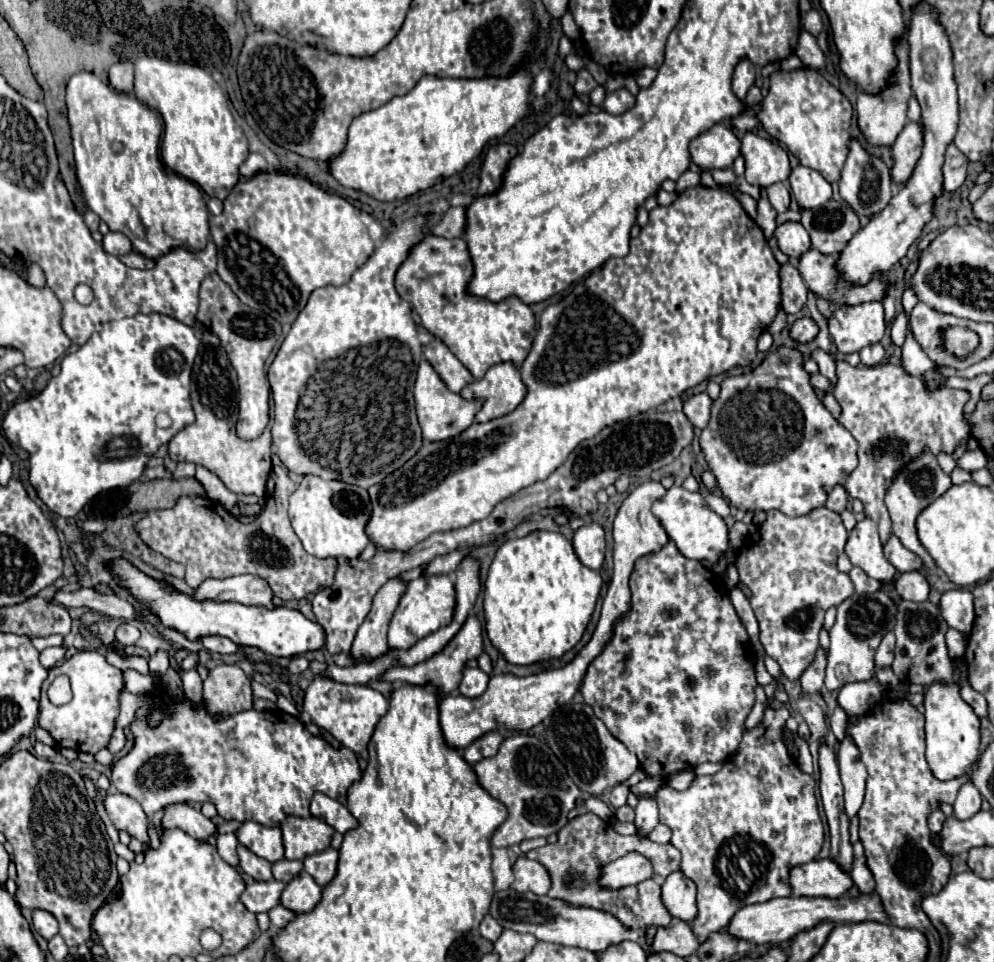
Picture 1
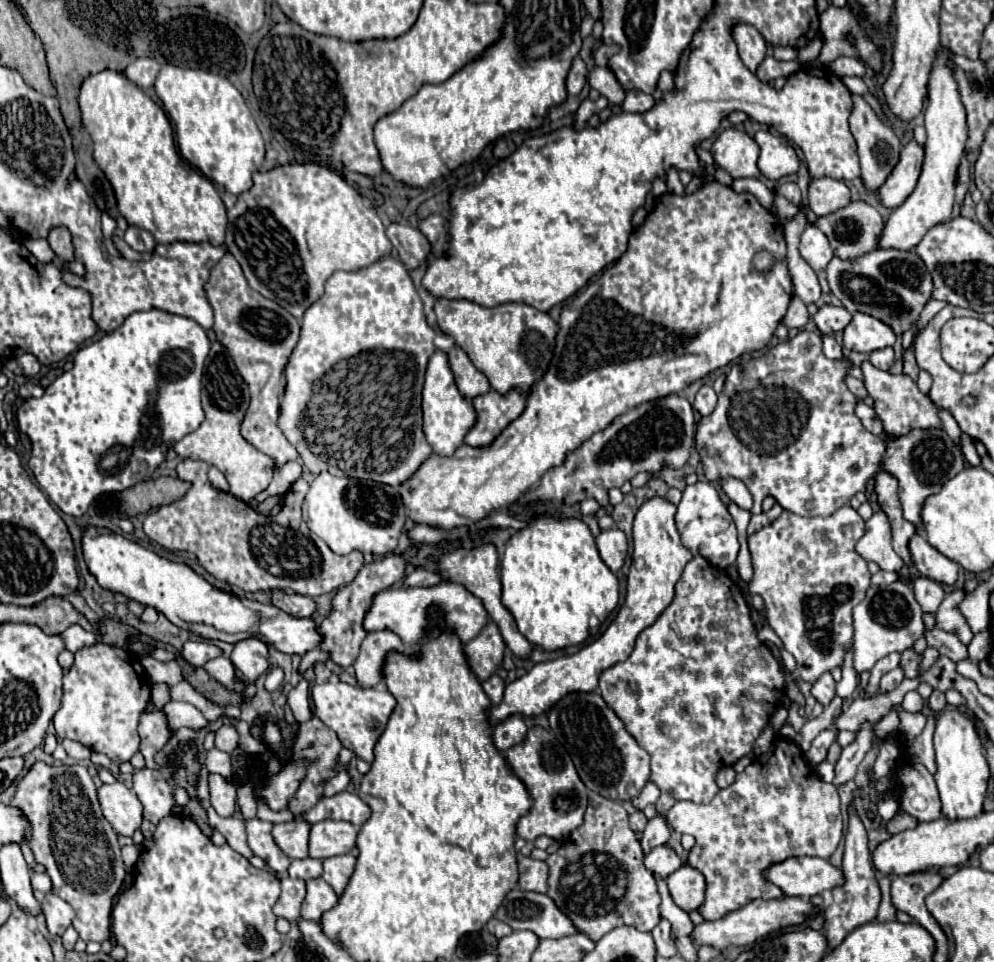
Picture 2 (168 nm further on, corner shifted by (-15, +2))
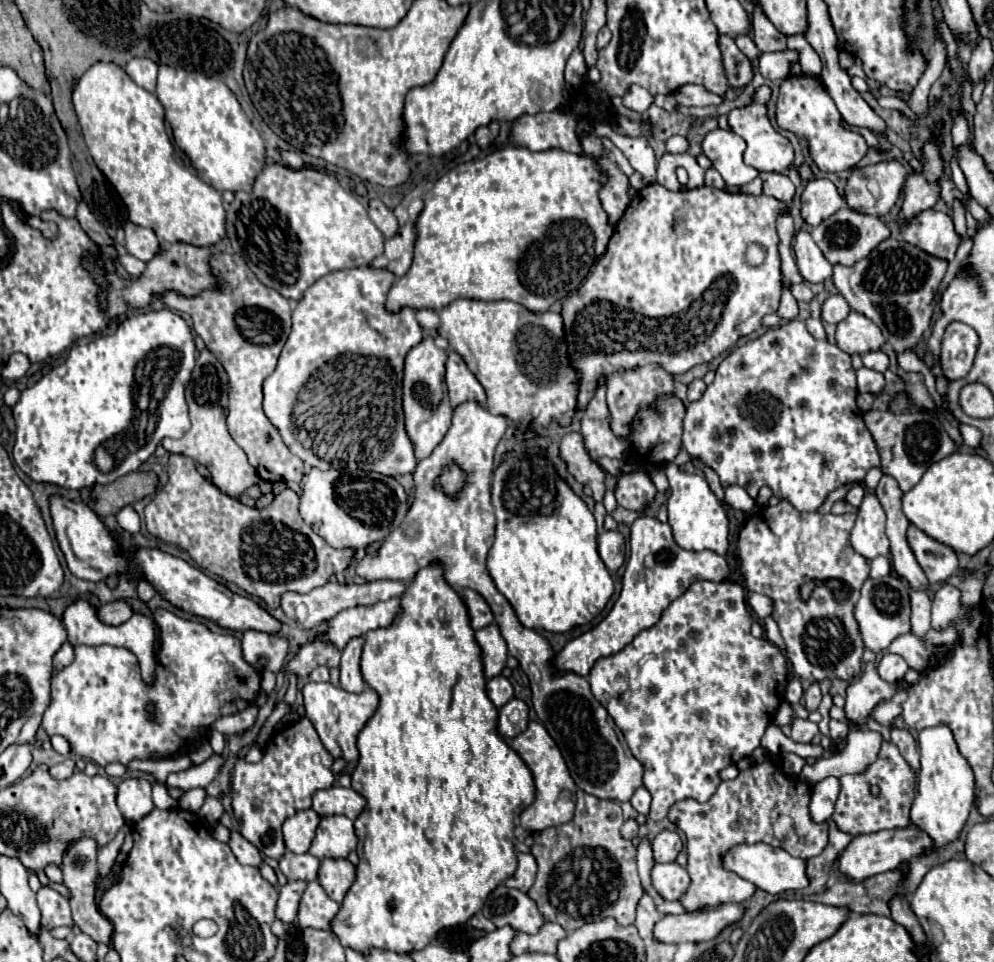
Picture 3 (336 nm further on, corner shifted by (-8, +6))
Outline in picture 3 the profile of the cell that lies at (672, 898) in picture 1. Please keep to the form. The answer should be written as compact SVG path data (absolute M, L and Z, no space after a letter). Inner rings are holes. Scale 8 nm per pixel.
M676 862L654 864L652 868L652 886L664 900L678 900L688 888L690 876L686 868Z

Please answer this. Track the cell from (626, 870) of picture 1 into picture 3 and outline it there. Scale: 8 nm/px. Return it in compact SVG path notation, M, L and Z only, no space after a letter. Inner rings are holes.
M662 830L654 840L652 840L652 850L654 850L654 860L656 862L674 862L678 852L682 850L682 840L676 830Z

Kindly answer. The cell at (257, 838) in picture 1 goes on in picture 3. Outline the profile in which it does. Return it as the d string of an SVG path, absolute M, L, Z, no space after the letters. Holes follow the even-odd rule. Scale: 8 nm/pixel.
M308 808L308 810L300 810L296 812L292 818L288 818L288 822L284 822L282 832L284 832L284 842L286 848L294 854L304 854L308 852L312 838L316 834L316 828L320 824L320 816Z

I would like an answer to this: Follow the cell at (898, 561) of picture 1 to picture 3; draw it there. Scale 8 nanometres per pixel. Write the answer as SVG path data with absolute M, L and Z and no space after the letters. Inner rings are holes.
M914 524L908 526L908 544L932 584L942 584L958 570L956 552L950 546L930 538Z

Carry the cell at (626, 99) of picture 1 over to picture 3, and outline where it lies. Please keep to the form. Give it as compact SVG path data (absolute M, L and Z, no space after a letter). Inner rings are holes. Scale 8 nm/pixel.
M630 86L628 94L624 94L622 102L630 110L636 110L638 114L644 114L650 108L650 104L654 102L654 96L648 90L644 90L642 86Z

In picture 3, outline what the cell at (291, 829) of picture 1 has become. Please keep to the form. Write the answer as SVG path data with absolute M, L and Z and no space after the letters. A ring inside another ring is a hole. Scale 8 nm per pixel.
M324 816L316 836L312 840L310 852L324 858L346 858L352 850L356 850L358 838L354 832L354 822L346 816Z

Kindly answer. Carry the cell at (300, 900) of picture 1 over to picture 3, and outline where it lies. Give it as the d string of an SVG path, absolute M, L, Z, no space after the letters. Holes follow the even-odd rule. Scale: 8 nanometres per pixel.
M310 882L300 902L298 924L302 928L330 930L330 924L338 914L338 910L340 910L340 904L330 900L318 882Z

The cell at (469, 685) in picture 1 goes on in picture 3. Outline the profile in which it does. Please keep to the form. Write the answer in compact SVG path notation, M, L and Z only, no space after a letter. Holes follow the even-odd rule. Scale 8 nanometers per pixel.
M496 676L496 678L488 680L486 692L488 692L488 696L490 696L490 700L494 702L496 708L502 708L508 700L514 698L514 688L504 676Z

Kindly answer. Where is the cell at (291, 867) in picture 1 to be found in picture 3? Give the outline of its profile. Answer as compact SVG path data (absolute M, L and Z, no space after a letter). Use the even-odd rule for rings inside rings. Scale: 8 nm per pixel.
M286 852L280 858L280 870L288 880L312 882L318 878L318 868L320 868L320 860L312 854Z

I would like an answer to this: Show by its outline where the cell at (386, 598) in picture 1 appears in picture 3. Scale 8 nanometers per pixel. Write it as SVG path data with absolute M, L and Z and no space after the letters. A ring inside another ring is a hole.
M352 638L348 646L342 650L340 660L340 688L346 692L362 692L366 688L360 672L360 654L362 654L364 638Z

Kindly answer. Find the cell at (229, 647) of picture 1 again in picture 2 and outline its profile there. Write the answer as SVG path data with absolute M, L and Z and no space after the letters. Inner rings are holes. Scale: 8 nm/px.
M259 638L239 640L231 652L231 662L253 682L269 668L267 644Z

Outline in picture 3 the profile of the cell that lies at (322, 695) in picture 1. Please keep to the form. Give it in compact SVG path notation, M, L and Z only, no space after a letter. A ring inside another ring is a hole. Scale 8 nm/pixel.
M308 682L302 688L304 696L304 708L306 716L314 724L322 746L334 756L344 758L346 762L356 764L358 762L358 750L356 750L356 736L368 722L368 718L376 712L378 706L378 694L372 688L364 688L360 694L350 694L346 690L340 690L338 686L332 686L330 682Z

